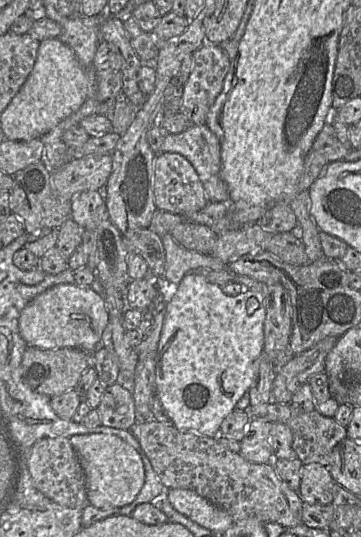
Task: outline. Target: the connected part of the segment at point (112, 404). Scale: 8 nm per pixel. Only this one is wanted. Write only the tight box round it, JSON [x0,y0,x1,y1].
[97,382,136,429]

